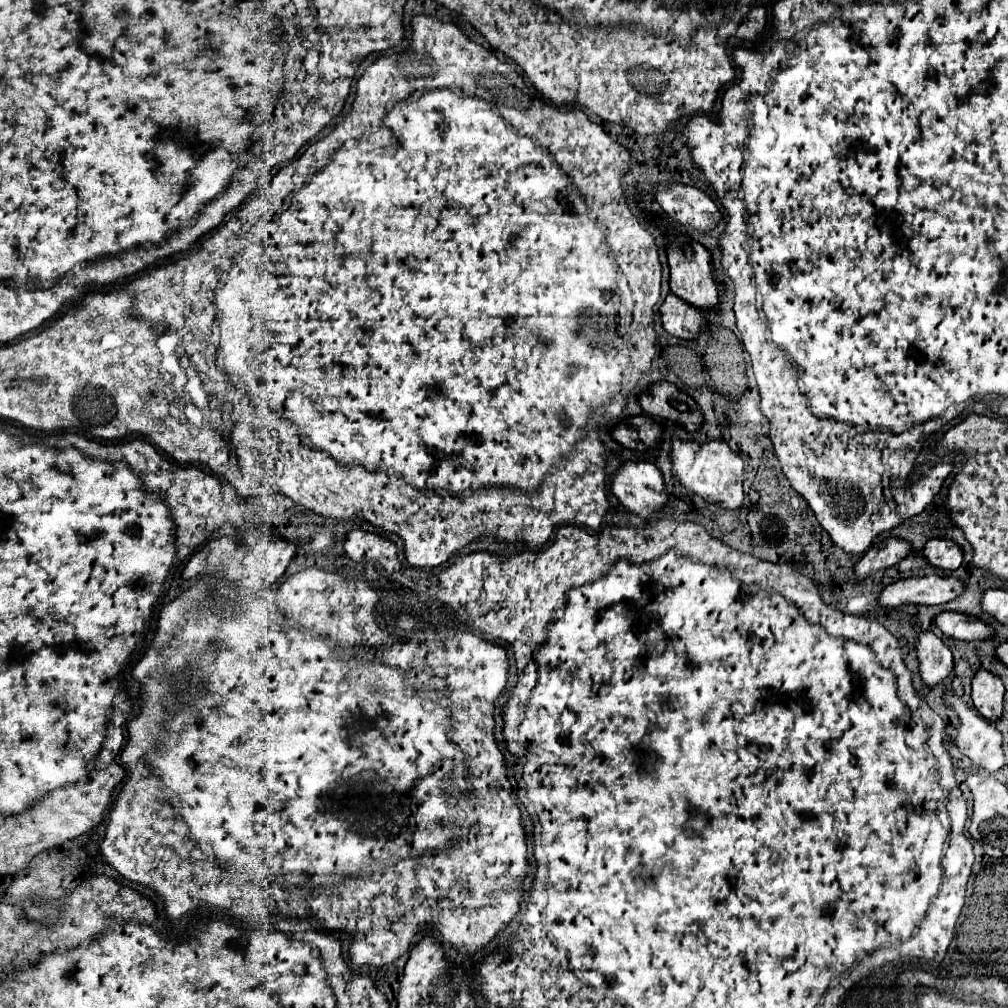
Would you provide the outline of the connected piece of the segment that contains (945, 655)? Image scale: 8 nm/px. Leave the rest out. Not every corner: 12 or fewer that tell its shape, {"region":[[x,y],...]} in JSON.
{"region":[[920,632],[920,676],[928,688],[954,672],[948,646],[934,632]]}

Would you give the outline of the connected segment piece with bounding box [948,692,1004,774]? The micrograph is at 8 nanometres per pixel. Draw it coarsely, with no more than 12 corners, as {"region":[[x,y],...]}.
{"region":[[948,700],[960,718],[956,744],[988,774],[1002,768],[1000,730],[966,702]]}

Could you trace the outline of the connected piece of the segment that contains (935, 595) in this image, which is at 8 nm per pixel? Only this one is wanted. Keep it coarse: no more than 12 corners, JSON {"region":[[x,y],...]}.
{"region":[[938,574],[888,584],[882,608],[934,606],[954,600],[964,584]]}

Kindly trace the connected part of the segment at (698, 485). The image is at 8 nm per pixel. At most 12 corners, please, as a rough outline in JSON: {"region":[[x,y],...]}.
{"region":[[672,442],[682,486],[722,508],[744,500],[744,462],[726,442]]}

